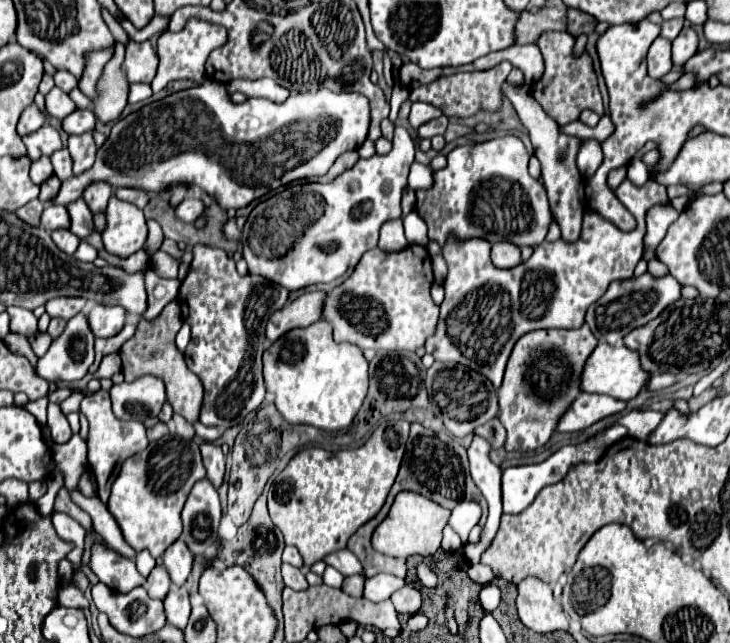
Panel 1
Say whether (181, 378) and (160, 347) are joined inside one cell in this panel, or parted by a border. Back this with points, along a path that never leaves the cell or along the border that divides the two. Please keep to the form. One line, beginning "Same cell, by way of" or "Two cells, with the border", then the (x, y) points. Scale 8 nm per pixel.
Same cell, by way of (166, 367)

